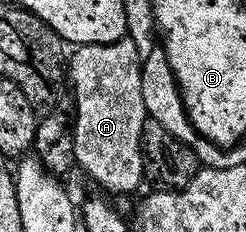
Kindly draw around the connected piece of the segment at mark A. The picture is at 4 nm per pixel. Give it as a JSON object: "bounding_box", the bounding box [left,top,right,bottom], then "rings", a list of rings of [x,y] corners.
{"bounding_box":[69,36,148,193],"rings":[[[129,36],[122,37],[108,45],[80,45],[74,50],[75,54],[69,57],[69,89],[75,92],[75,109],[73,108],[73,128],[75,131],[75,163],[81,170],[85,169],[89,176],[93,177],[99,184],[115,193],[131,193],[139,184],[144,184],[143,156],[141,155],[141,131],[143,125],[148,121],[145,111],[145,99],[141,99],[141,60],[137,47],[134,46]]]}

